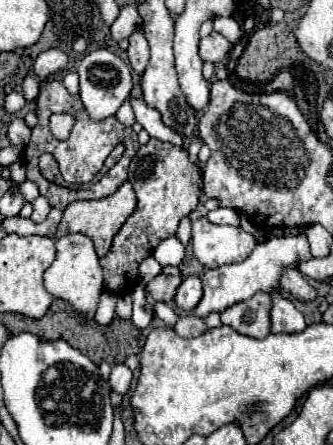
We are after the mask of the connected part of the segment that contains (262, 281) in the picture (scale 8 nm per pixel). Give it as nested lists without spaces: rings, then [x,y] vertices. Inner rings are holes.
[[[306,233],[284,235],[284,237],[268,237],[254,247],[254,251],[248,255],[248,259],[234,263],[234,265],[222,265],[222,267],[216,267],[216,269],[208,269],[200,277],[202,287],[204,287],[204,295],[202,295],[200,303],[196,305],[196,309],[192,313],[196,317],[206,319],[210,313],[222,313],[224,309],[228,309],[228,307],[232,307],[240,301],[250,299],[256,291],[270,293],[272,289],[278,287],[284,269],[288,269],[288,267],[296,269],[300,261],[308,261],[308,259],[312,259],[312,253],[310,253],[310,247],[308,247]]]

